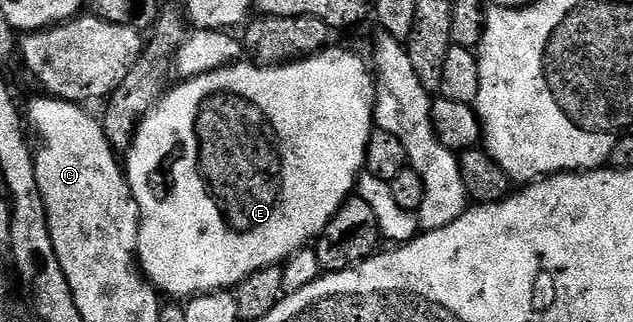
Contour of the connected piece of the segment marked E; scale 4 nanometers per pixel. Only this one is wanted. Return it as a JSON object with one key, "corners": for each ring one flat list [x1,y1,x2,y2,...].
{"corners":[[330,46,313,53,312,56,280,64,262,66,257,62,245,63,226,64,225,67,216,68,207,74,181,80,173,89,170,87,137,125,133,142,127,149,129,157,124,157,123,160,125,179,131,186,135,202,141,207,141,222,136,231,139,267,158,293,166,297,169,295,169,298,192,298,204,296,207,292,233,290,251,274,288,260,323,234,331,218,335,218,345,201,354,195,357,178,365,168,367,146,375,130,375,76,366,57,364,60,359,53,352,52,349,48]]}

